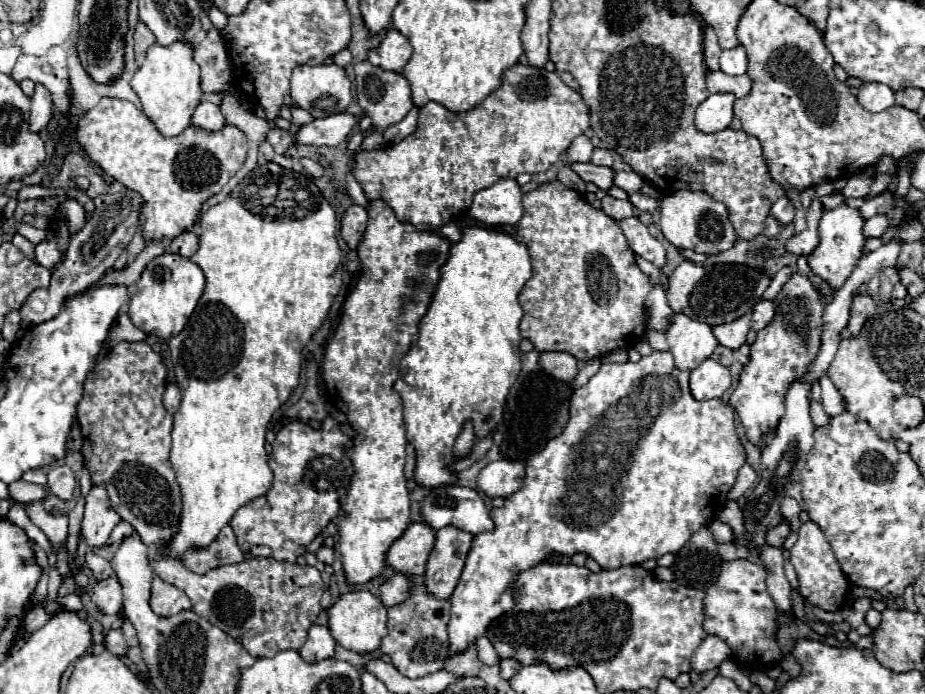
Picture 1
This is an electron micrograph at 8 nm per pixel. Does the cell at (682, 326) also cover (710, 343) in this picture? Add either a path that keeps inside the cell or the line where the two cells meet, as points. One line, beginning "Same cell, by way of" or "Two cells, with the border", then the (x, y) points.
Same cell, by way of (695, 329)

